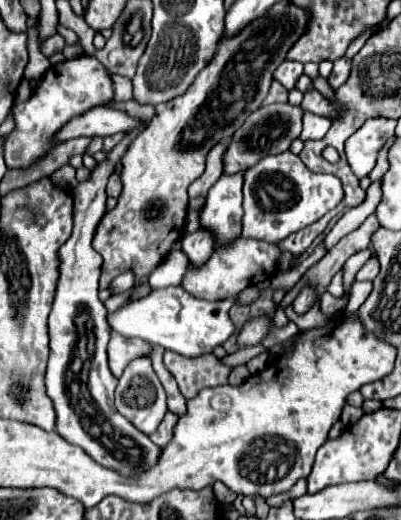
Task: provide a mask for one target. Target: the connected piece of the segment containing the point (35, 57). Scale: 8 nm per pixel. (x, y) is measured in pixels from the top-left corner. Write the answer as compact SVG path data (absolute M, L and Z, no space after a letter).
M30 24L28 26L28 66L24 70L24 78L32 80L32 78L42 78L46 74L46 70L50 68L48 58L44 58L44 54L38 48L38 24Z

